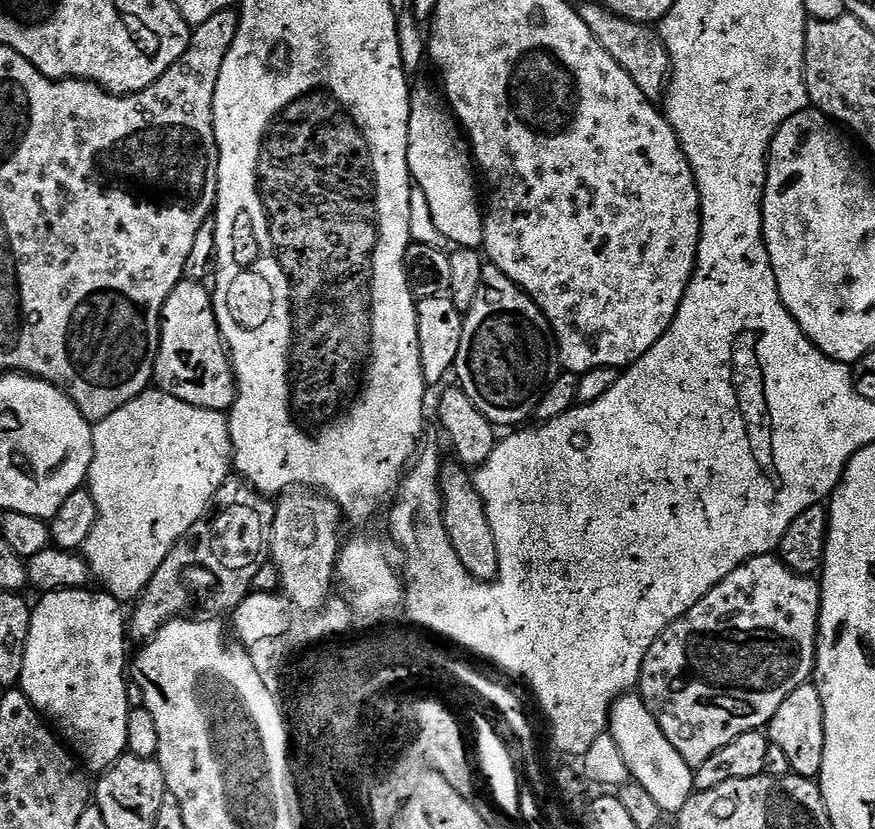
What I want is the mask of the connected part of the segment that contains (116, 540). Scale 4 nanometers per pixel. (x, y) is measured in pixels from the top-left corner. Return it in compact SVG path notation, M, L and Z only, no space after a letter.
M149 390L138 394L138 398L126 402L126 406L114 410L114 414L110 414L110 418L102 418L95 421L92 430L92 461L90 462L86 487L91 492L96 503L96 521L94 522L94 530L90 530L90 538L86 538L82 555L84 561L88 563L89 573L95 579L96 576L100 579L99 587L107 592L109 596L121 602L127 602L127 600L135 602L139 600L150 578L154 578L158 566L162 566L162 562L166 562L170 550L179 540L184 539L189 530L197 527L209 515L210 505L220 495L220 487L230 479L230 473L233 471L233 468L234 449L232 447L232 439L230 438L230 426L228 425L227 415L222 412L215 412L214 410L206 410L205 408L195 408L190 406L190 402L182 402L165 392Z

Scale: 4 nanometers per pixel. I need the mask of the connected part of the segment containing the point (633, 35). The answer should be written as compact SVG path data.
M600 2L579 5L578 11L586 22L586 26L590 26L590 34L594 34L594 38L598 38L602 50L606 50L606 54L610 54L610 58L614 58L614 62L618 62L618 66L622 66L622 70L626 70L626 74L630 74L634 86L638 86L638 90L642 90L642 94L647 100L659 101L665 95L672 71L670 54L662 42L659 31L647 24L639 24L633 20L622 18L605 8Z

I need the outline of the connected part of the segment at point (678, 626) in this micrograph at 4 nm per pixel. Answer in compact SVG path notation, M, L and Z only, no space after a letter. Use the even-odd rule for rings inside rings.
M779 555L756 556L755 559L748 560L736 568L718 586L709 590L685 616L675 620L654 641L640 667L638 694L644 699L644 705L650 710L650 714L654 714L662 734L666 734L666 738L670 738L670 746L674 746L674 750L678 750L678 754L682 754L682 758L686 758L688 764L699 766L702 762L706 762L706 758L710 758L710 754L714 754L718 750L722 750L722 746L734 742L734 738L738 738L738 734L755 732L767 726L774 718L774 714L778 714L778 706L782 706L782 702L786 702L786 698L790 698L790 694L794 694L794 690L798 690L798 686L809 683L813 679L816 670L816 637L819 635L819 583L809 576L799 576L798 573L792 572L784 565L784 561L780 559Z

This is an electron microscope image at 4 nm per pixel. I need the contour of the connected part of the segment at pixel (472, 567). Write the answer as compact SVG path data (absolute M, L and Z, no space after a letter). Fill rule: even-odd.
M445 463L440 477L440 488L444 497L446 534L454 546L454 554L458 554L462 566L466 566L466 570L475 580L495 581L500 575L498 546L494 542L494 530L490 530L490 522L484 513L482 498L476 494L473 477L459 463Z

